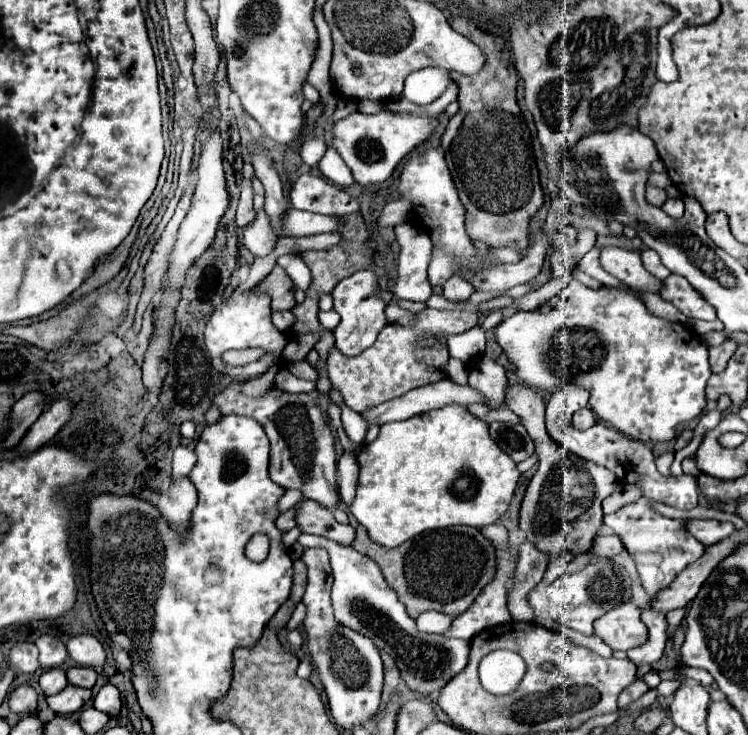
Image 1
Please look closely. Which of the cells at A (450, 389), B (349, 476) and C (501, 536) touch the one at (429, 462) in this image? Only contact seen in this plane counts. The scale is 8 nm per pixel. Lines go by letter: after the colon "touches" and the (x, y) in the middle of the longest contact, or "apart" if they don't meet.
A: touches (424, 412)
B: touches (357, 480)
C: touches (489, 524)

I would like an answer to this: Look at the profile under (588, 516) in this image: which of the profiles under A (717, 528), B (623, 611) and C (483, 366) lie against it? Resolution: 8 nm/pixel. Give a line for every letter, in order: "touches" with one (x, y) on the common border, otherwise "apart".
A: apart
B: apart
C: touches (506, 393)

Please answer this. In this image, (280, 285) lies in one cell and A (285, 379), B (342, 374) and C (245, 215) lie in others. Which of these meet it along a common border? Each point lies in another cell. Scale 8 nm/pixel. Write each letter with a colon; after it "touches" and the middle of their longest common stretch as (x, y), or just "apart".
A: apart
B: apart
C: apart

